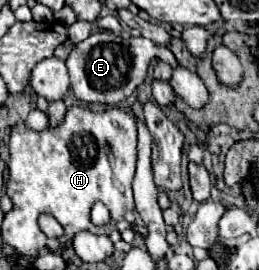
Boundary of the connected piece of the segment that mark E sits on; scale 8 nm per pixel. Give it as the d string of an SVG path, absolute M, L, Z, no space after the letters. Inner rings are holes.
M97 30L87 40L79 42L67 58L71 90L85 104L119 104L145 80L155 52L157 44L143 36L121 38Z

